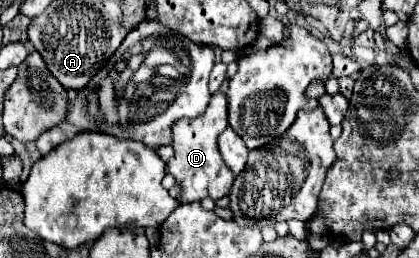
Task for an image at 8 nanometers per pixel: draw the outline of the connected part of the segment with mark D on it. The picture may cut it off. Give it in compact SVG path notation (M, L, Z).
M219 91L211 97L211 103L201 117L181 119L171 127L173 129L171 147L173 147L175 155L169 159L165 171L171 173L181 187L179 197L177 197L179 203L193 203L193 201L201 201L205 197L221 199L229 193L235 177L231 175L231 169L223 163L223 157L219 155L219 147L217 147L217 137L227 125L229 125L227 123L227 99Z

